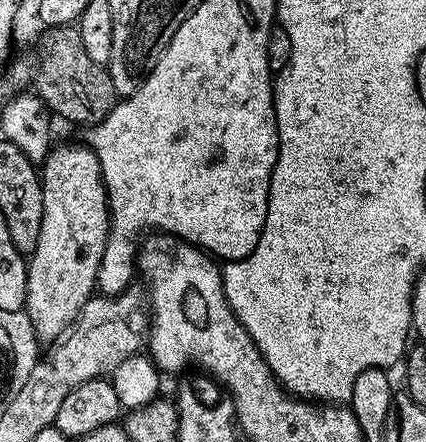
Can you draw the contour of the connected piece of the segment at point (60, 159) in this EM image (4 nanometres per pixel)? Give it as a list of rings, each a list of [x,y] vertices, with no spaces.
[[[64,142],[61,146],[53,145],[49,149],[48,154],[44,157],[42,169],[40,170],[40,183],[42,184],[42,229],[38,235],[38,248],[34,248],[34,252],[27,259],[28,283],[26,284],[26,300],[24,305],[28,319],[34,324],[37,339],[41,343],[55,343],[57,340],[64,338],[66,333],[72,329],[73,322],[82,312],[83,305],[91,300],[92,296],[97,293],[96,277],[98,276],[98,268],[102,260],[102,252],[108,243],[108,227],[110,225],[110,215],[108,212],[108,191],[104,188],[104,177],[100,174],[100,165],[98,164],[98,156],[86,144],[75,146],[72,142]]]

